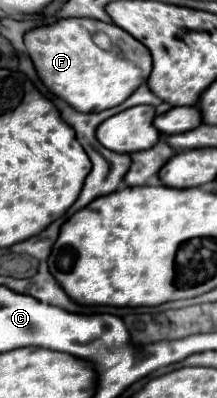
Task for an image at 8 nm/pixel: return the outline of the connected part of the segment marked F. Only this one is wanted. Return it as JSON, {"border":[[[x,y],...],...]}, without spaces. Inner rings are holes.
{"border":[[[88,17],[60,19],[52,25],[36,27],[24,35],[28,55],[42,83],[78,111],[102,111],[126,101],[152,71],[150,51],[116,23],[104,23]],[[94,33],[106,33],[112,41],[110,51],[94,43]]]}

